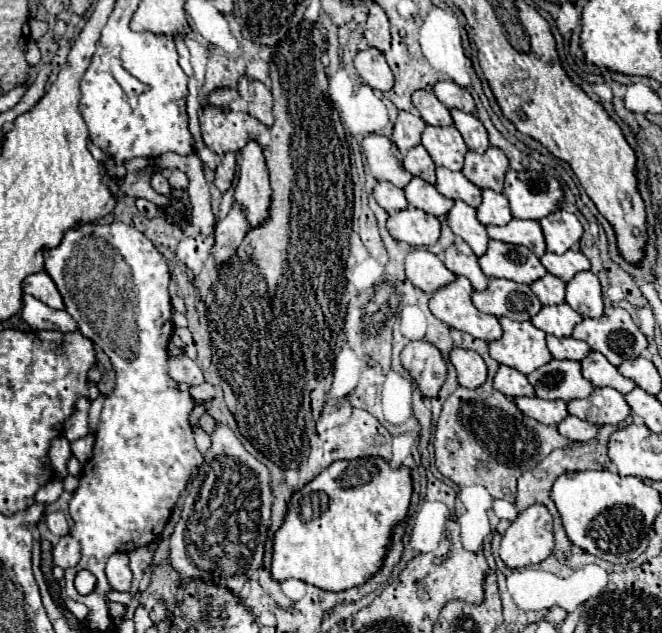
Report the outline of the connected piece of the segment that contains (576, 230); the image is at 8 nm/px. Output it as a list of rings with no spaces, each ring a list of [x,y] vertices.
[[[562,208],[538,222],[544,230],[548,252],[554,252],[554,254],[564,254],[566,250],[570,250],[584,232],[578,218],[572,212]]]

